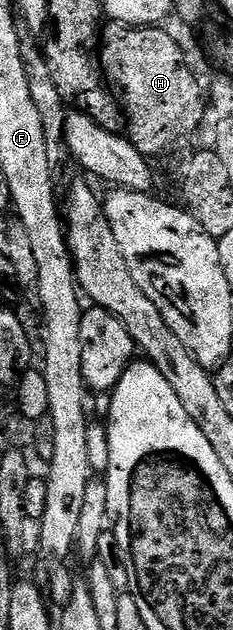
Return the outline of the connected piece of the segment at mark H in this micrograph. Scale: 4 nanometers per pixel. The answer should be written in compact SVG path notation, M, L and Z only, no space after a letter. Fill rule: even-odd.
M110 21L107 26L107 29L104 30L105 28L103 28L100 33L100 43L102 41L102 61L100 57L101 72L104 74L105 80L109 82L109 84L113 86L113 88L117 90L117 92L121 94L122 97L123 95L126 96L126 99L124 98L124 112L126 115L126 123L128 126L128 136L130 142L136 148L138 148L143 153L143 155L147 157L147 159L154 159L154 156L156 156L157 153L164 152L165 149L169 147L169 145L176 144L177 141L181 139L181 137L192 136L193 133L201 127L202 120L204 120L205 117L207 120L208 101L204 96L204 85L201 85L201 83L198 82L197 75L194 74L188 66L186 66L186 57L184 54L182 54L182 49L180 46L178 46L177 39L174 38L172 34L165 33L165 31L162 30L162 27L127 27L120 21Z

